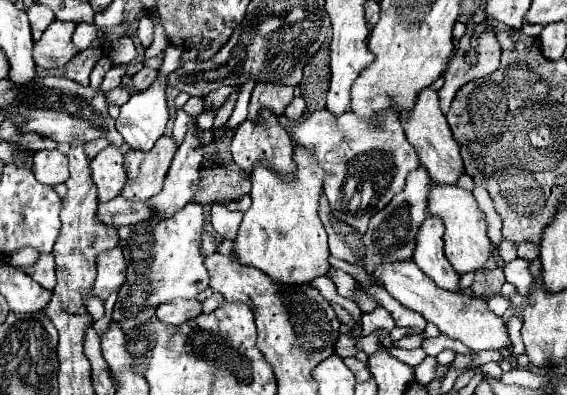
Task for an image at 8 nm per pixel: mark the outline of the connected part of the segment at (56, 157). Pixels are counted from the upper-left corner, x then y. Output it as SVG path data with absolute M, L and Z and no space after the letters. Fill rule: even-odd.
M60 150L34 152L34 176L46 186L56 186L68 180L68 158Z

